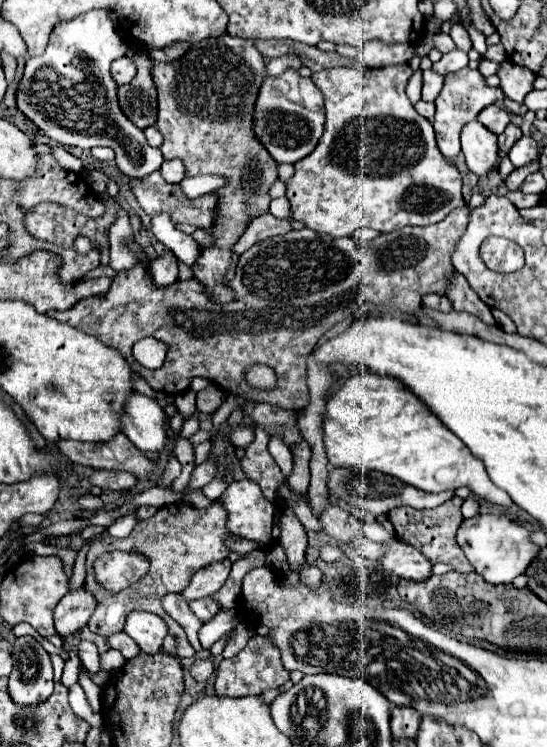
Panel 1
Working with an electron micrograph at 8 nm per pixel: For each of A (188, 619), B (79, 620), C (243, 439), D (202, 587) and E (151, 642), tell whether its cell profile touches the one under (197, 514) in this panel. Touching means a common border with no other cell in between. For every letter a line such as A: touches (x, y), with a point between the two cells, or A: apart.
A: touches (176, 621)
B: touches (95, 597)
C: apart
D: touches (198, 569)
E: touches (153, 613)

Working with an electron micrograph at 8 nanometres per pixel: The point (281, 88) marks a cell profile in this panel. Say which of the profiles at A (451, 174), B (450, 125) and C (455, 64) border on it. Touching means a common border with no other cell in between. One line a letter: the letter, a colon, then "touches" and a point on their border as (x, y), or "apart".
A: touches (324, 119)
B: apart
C: apart

